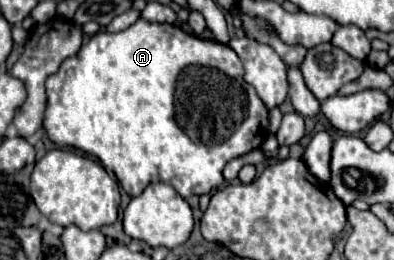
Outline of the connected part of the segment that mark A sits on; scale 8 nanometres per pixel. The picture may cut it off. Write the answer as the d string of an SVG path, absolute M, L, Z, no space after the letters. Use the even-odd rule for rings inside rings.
M139 19L137 23L133 23L129 29L119 31L119 33L107 33L107 31L99 31L95 33L89 43L85 43L79 53L75 57L67 57L59 71L55 75L51 75L47 79L47 109L45 109L45 119L43 119L43 127L49 135L49 139L59 145L59 147L75 147L81 149L93 157L97 157L101 161L101 165L105 169L111 169L115 173L115 177L119 179L121 187L125 189L125 193L129 197L137 197L143 193L143 189L149 183L169 183L171 187L175 187L175 191L181 197L191 197L191 195L203 195L203 193L211 193L213 189L221 187L223 183L223 167L235 159L241 157L253 149L257 149L265 135L267 135L267 127L269 127L269 113L267 107L263 105L263 101L257 97L255 89L245 83L243 79L243 65L241 59L235 55L235 51L231 51L231 47L217 43L217 41L209 41L209 39L199 39L195 35L185 33L183 29L175 27L175 25L165 25L165 23L149 23L145 19Z

